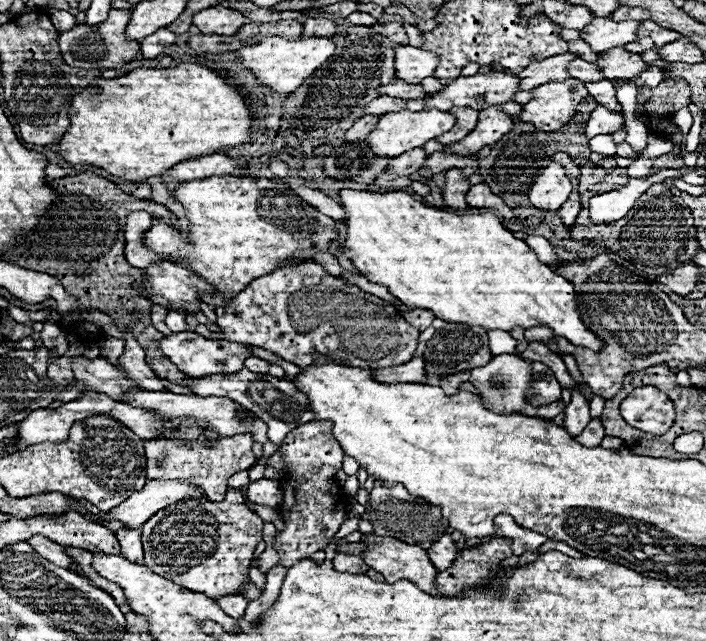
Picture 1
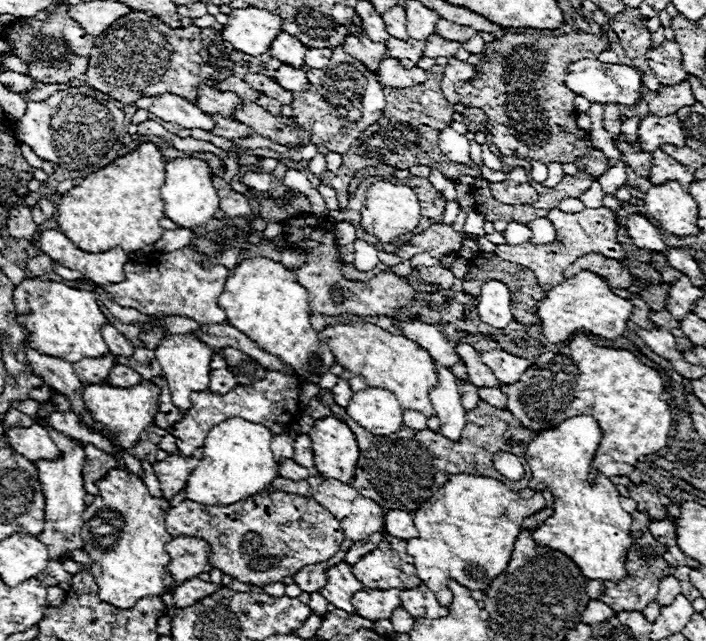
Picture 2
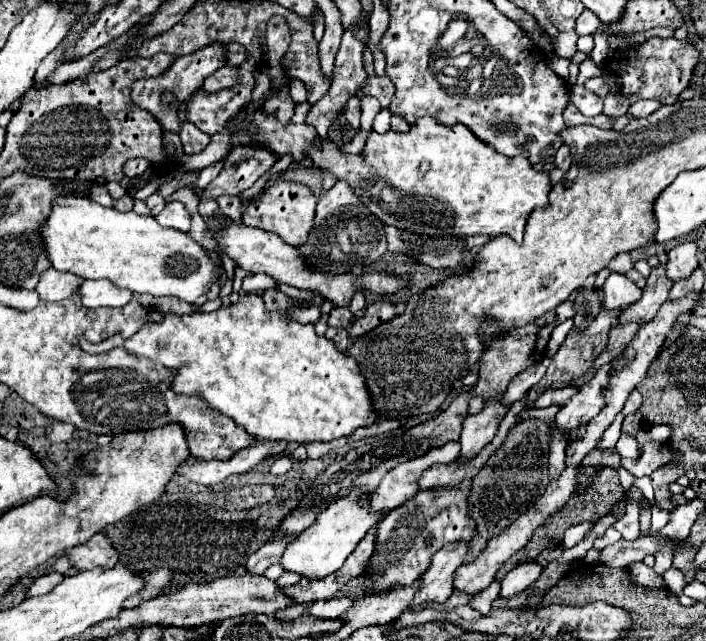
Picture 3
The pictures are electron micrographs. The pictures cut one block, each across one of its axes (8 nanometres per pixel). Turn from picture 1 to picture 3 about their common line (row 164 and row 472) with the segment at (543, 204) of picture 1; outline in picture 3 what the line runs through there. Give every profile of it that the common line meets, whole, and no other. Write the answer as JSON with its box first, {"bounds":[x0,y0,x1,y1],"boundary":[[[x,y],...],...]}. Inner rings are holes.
{"bounds":[548,374,606,478],"boundary":[[[596,374],[588,384],[584,384],[576,396],[572,396],[564,406],[560,406],[554,428],[550,430],[550,448],[548,448],[548,468],[550,478],[556,478],[564,470],[568,436],[582,424],[588,424],[604,408],[602,388],[606,384],[606,374]]]}

